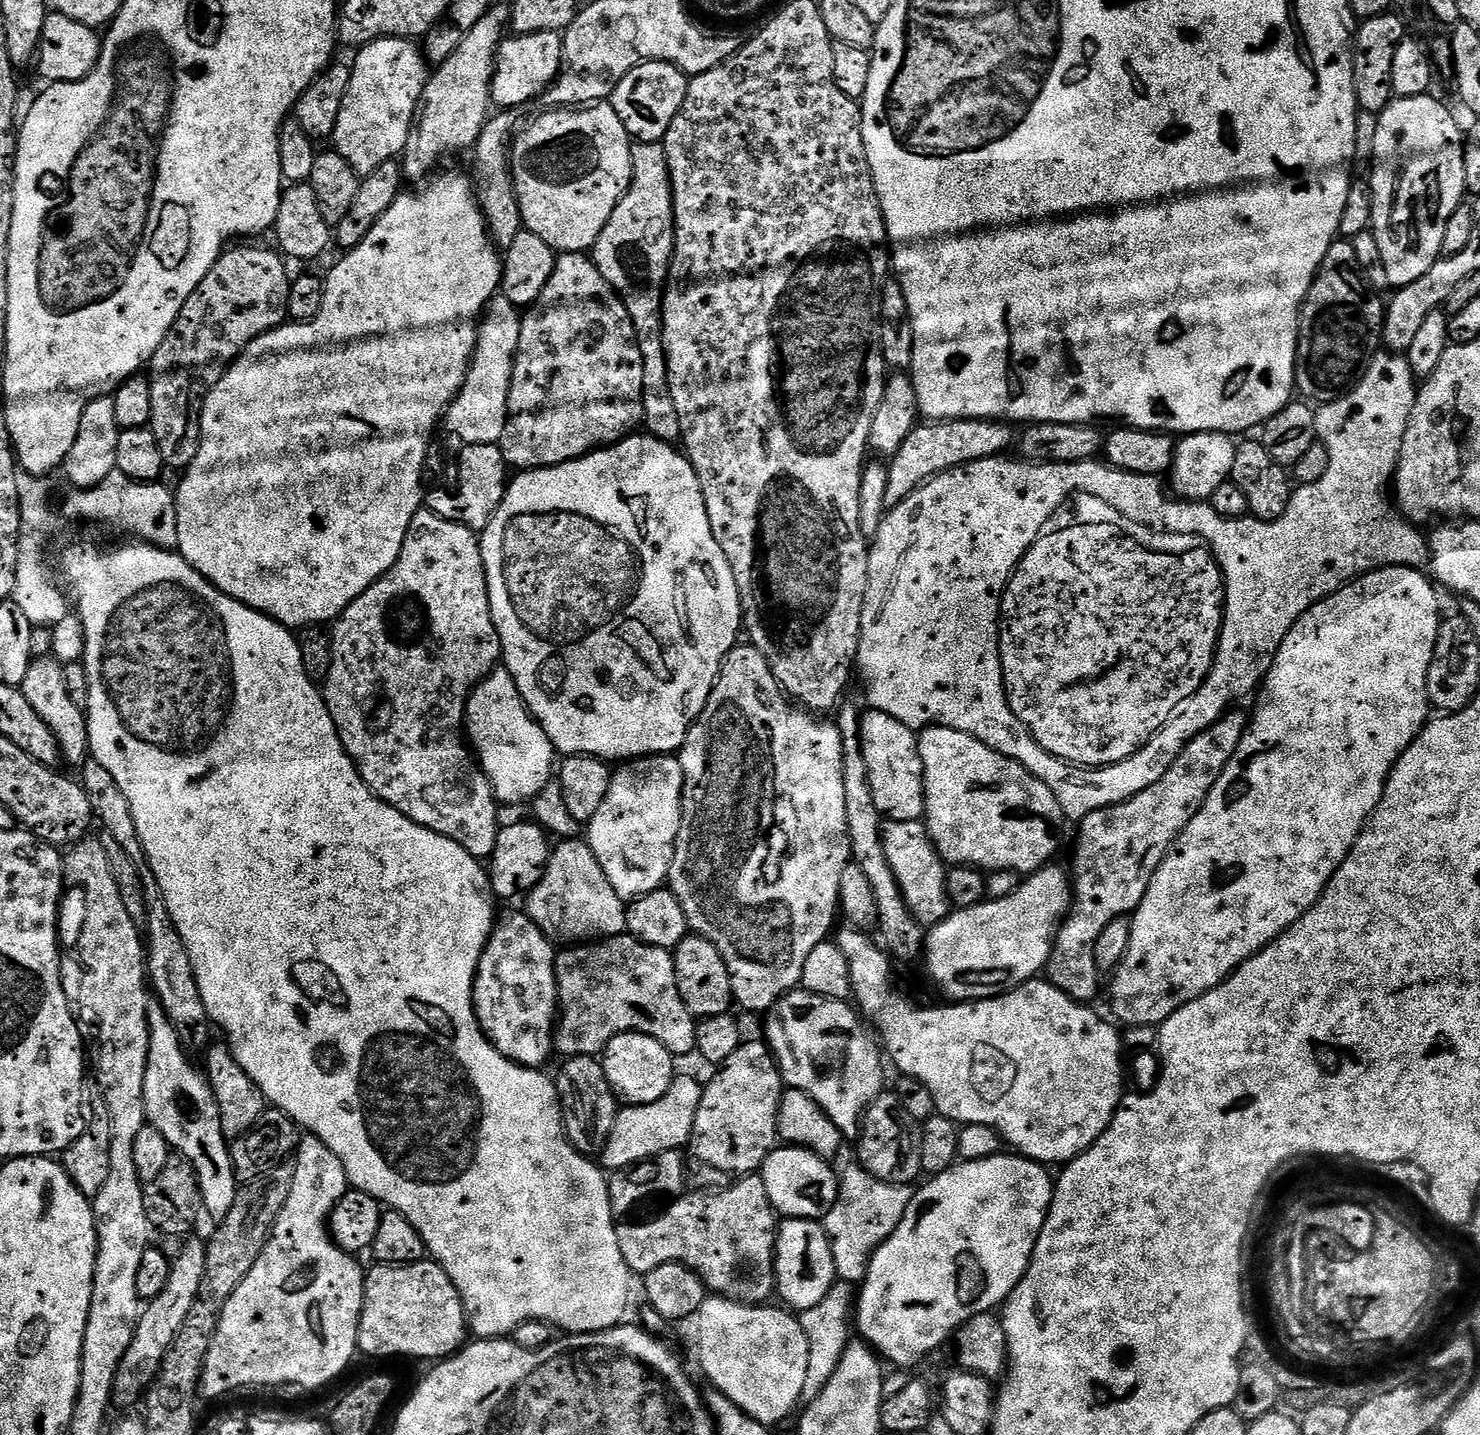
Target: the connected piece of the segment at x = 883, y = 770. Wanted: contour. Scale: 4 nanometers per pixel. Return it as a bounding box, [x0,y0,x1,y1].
[860,710,924,822]

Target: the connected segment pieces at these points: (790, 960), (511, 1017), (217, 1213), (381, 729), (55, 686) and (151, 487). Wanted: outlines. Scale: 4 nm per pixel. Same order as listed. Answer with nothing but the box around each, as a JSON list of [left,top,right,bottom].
[[667,642,852,1013],[472,910,558,1070],[144,1002,238,1222],[322,510,501,858],[18,655,89,766],[66,470,178,549]]

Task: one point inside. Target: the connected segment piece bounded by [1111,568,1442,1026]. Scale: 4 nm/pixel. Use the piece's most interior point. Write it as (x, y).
(1346, 695)

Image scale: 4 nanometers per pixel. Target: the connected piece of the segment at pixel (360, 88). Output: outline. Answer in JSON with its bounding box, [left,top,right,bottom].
[331,36,430,177]

